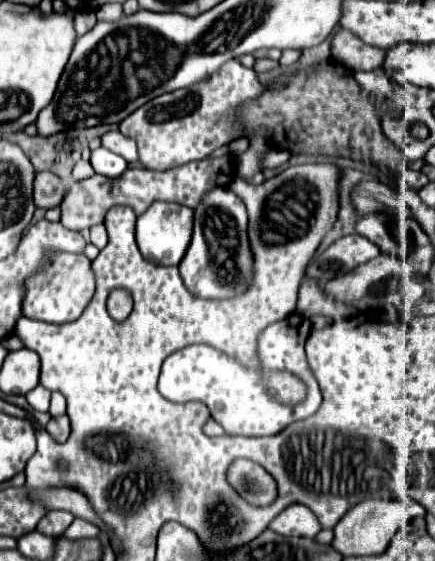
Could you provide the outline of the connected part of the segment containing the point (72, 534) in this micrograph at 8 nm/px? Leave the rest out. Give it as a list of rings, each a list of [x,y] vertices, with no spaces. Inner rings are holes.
[[[49,489],[49,491],[43,491],[39,493],[39,497],[43,499],[43,503],[49,507],[49,509],[63,509],[63,511],[71,511],[75,515],[75,521],[71,523],[69,531],[67,531],[67,537],[69,539],[77,539],[81,537],[81,531],[79,531],[79,523],[83,519],[83,523],[91,523],[91,525],[97,525],[101,531],[103,531],[103,525],[101,525],[101,519],[97,517],[97,513],[91,509],[89,501],[85,499],[85,495],[81,495],[79,491],[71,491],[71,489]]]

